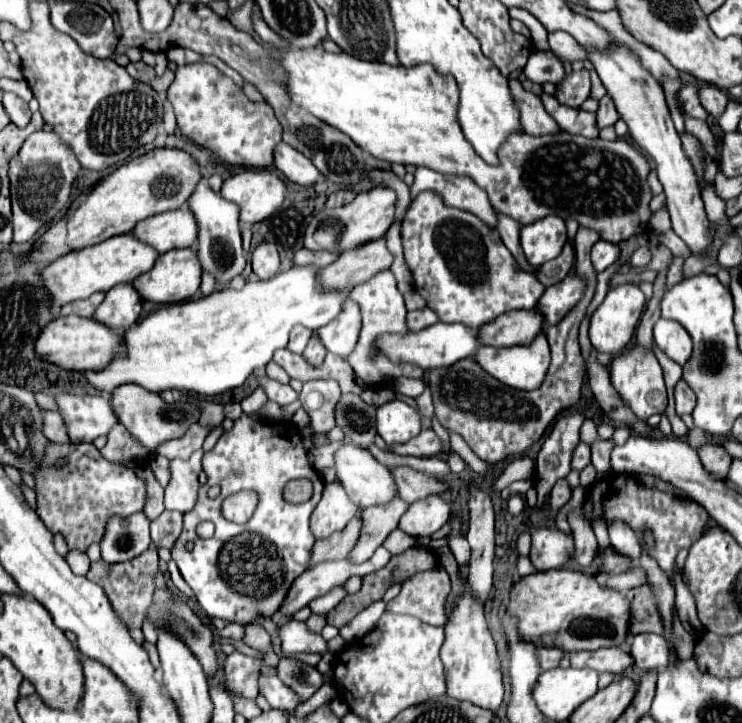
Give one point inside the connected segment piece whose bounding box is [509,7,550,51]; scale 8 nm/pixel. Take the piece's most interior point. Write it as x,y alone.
539,35

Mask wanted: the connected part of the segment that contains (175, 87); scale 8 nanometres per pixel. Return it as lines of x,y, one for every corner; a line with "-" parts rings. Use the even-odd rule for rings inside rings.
192,63
176,67
176,79
168,87
168,99
174,107
182,135
218,153
232,165
272,165
274,145
282,139
282,127
274,117
272,107
268,103
252,103
234,81
224,77
214,65

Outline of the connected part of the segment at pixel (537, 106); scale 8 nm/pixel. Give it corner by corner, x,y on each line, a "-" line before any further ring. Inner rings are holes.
510,81
510,89
516,99
516,105
520,107
520,121
524,123
524,131
528,131
528,135
538,137
560,133
558,123
546,113
538,95
524,91
520,81

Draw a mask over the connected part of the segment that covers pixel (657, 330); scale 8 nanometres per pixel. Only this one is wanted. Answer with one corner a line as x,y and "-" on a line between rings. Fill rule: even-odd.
660,319
654,325
654,341
660,351
664,351
678,365
684,365
692,353
692,339
688,331
676,321

